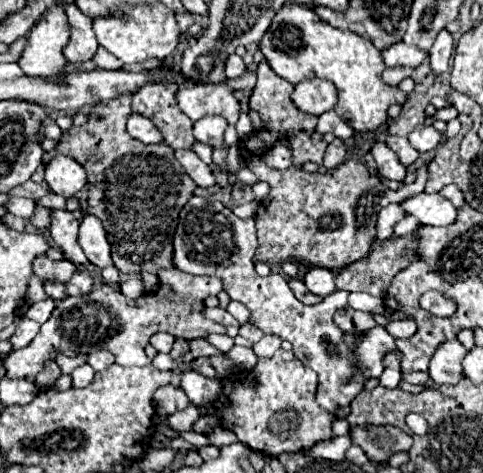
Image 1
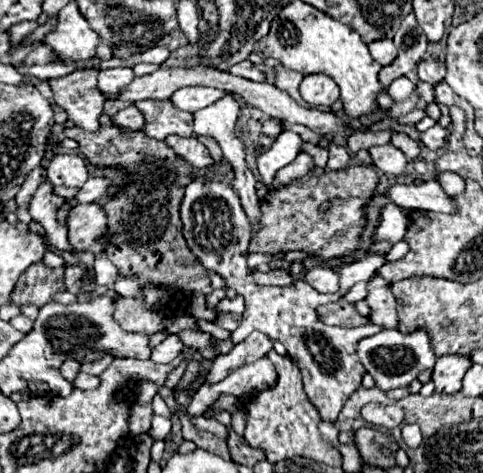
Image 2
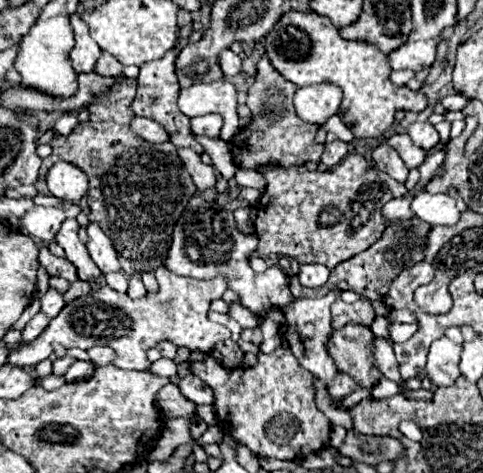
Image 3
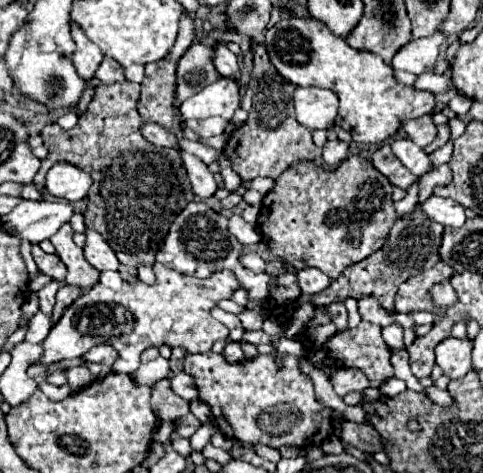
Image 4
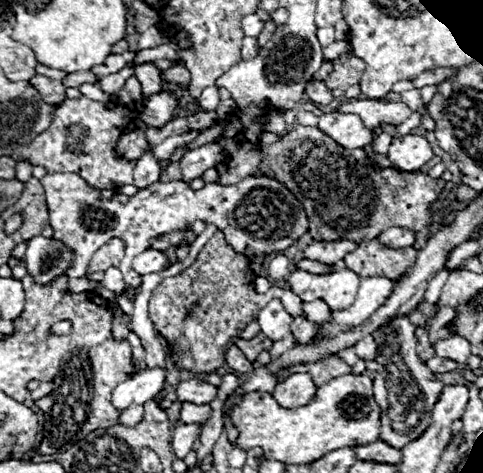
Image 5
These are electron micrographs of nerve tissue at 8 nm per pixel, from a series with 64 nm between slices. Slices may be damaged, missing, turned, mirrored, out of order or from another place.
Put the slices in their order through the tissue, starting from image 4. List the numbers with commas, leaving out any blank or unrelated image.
4, 3, 1, 5, 2

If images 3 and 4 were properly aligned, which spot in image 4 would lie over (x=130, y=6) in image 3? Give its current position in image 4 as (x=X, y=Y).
(x=132, y=7)

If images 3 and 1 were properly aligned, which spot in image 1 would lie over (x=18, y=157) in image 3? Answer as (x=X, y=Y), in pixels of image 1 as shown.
(x=18, y=153)

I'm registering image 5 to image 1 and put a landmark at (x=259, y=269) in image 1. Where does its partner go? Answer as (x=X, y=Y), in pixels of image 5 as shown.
(x=206, y=227)

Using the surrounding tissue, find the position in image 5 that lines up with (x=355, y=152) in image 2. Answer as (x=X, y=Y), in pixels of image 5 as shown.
(x=227, y=373)

